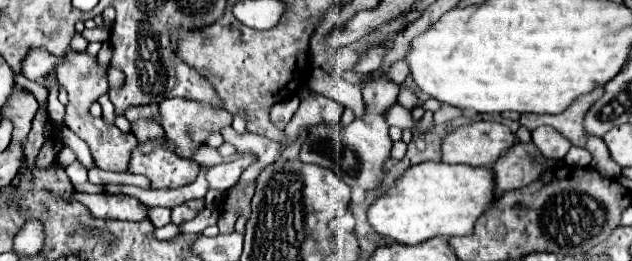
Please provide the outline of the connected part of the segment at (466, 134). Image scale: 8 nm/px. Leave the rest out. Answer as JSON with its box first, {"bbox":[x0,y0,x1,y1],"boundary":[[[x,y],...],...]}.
{"bbox":[443,122,517,166],"boundary":[[[475,122],[469,126],[461,126],[455,132],[451,132],[443,140],[443,162],[447,164],[467,164],[467,166],[493,166],[497,162],[497,156],[503,156],[505,150],[509,150],[513,144],[517,144],[517,136],[499,122]]]}

